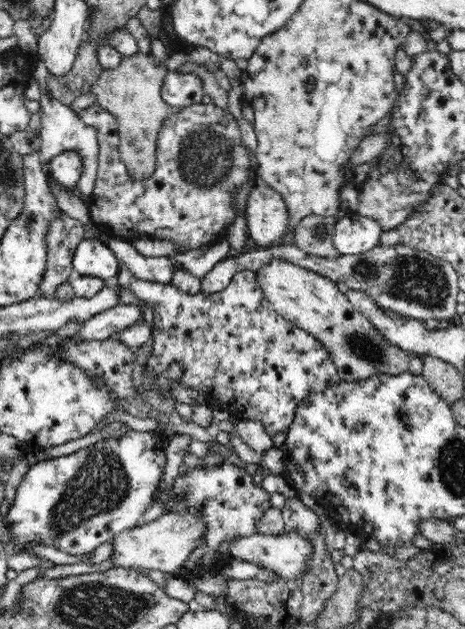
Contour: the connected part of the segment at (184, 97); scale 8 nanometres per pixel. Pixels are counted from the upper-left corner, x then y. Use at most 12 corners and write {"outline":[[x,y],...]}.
{"outline":[[166,72],[161,94],[175,110],[201,103],[194,73]]}

